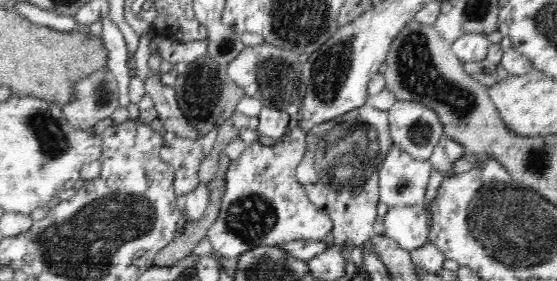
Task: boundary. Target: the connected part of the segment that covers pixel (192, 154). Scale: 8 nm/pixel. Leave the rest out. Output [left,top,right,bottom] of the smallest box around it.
[159,132,206,197]

